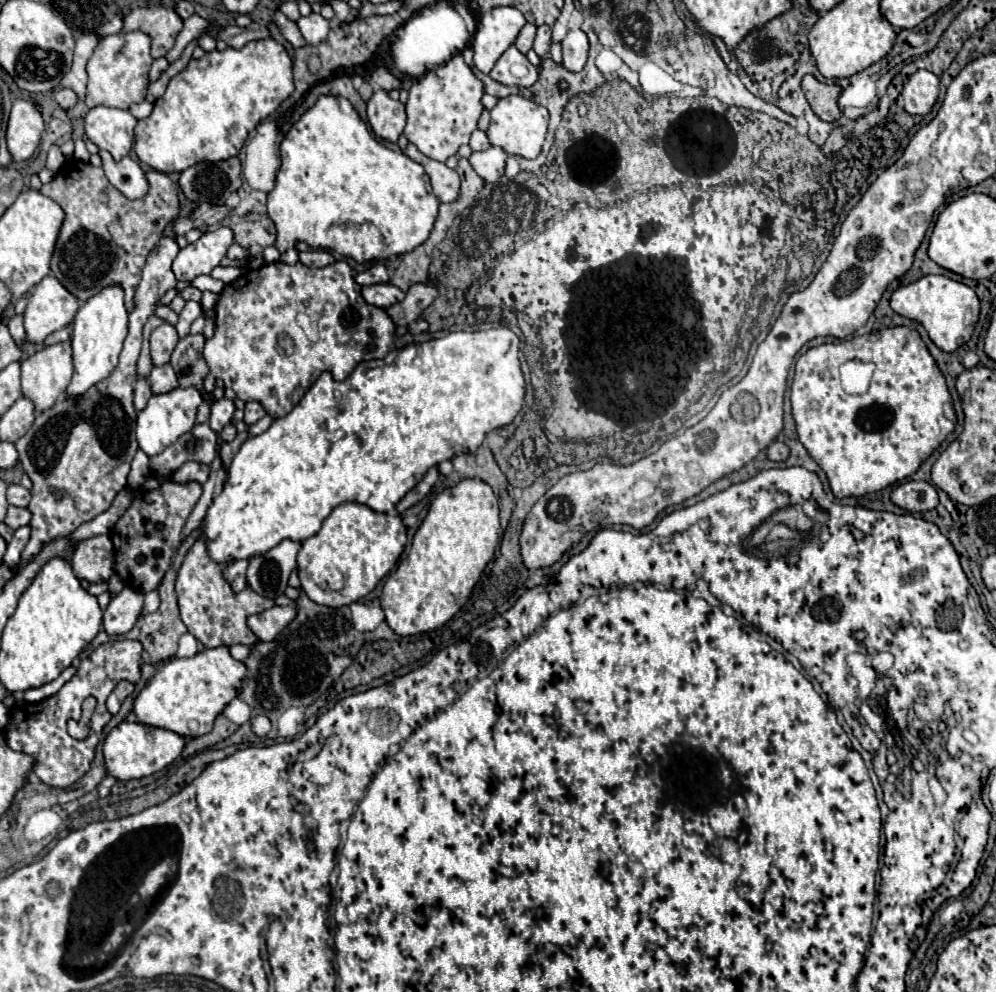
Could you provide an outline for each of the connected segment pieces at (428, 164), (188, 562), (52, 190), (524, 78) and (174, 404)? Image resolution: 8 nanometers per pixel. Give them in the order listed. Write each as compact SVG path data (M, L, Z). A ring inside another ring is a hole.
M408 143L406 151L404 151L412 161L420 163L424 167L424 171L428 173L430 177L430 183L432 183L432 191L434 195L438 197L440 203L452 203L456 197L458 197L458 191L460 191L460 177L454 169L446 167L444 163L440 161L434 161L434 159L428 159L416 145Z
M196 539L194 547L188 551L188 555L178 571L178 577L176 577L176 593L178 593L182 621L188 627L188 631L200 643L204 643L204 647L220 647L220 645L228 647L234 643L242 643L242 645L252 647L258 639L248 629L246 617L250 613L260 613L260 611L272 607L274 601L268 597L256 595L248 587L242 593L234 595L230 585L222 577L224 567L226 565L218 565L218 563L210 561L206 555L206 543L202 539ZM226 621L230 621L230 625L226 625Z
M68 161L40 193L56 201L66 217L56 241L50 269L54 277L80 301L96 295L102 287L120 283L126 295L126 309L132 311L132 297L148 253L162 239L166 223L178 217L178 189L166 173L148 171L148 193L142 199L124 197L104 175L102 167L84 161Z
M514 45L508 47L508 53L496 61L490 77L502 85L530 87L536 83L540 75L540 65L532 65L524 53L520 53Z
M176 387L170 393L160 393L160 395L152 395L146 403L146 407L142 411L138 411L138 423L136 423L136 437L138 437L138 445L140 449L154 457L158 453L162 453L168 445L176 443L180 435L188 433L194 423L196 423L196 409L202 403L202 395L196 387Z

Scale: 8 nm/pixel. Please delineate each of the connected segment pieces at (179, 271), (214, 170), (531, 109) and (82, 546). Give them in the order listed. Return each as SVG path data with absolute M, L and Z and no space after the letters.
M218 227L216 231L206 231L196 243L180 249L174 259L172 271L178 281L192 281L196 275L208 275L224 259L228 247L234 241L230 227Z
M230 157L218 163L198 163L180 173L178 185L186 199L194 205L224 205L226 199L240 189L240 159Z
M510 95L500 99L490 115L492 119L486 133L494 147L500 147L510 155L520 155L524 159L536 159L540 155L548 131L548 111L544 111L542 105L534 103L532 99L524 99L522 95Z
M98 535L92 539L78 541L72 547L68 559L78 579L88 579L90 583L98 583L110 579L112 557L114 557L114 549L110 537Z

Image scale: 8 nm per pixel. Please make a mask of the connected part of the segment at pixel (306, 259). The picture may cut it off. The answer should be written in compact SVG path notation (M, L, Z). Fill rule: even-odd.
M306 251L306 253L300 253L300 261L308 267L328 267L336 259L328 251Z

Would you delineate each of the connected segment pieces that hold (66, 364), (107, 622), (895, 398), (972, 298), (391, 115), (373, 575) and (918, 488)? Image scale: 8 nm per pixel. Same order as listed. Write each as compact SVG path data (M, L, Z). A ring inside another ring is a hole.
M62 341L50 347L36 351L32 357L22 361L22 395L32 399L36 411L50 409L58 397L64 395L64 387L68 387L72 379L72 345L70 341Z
M124 587L104 609L104 629L110 635L124 635L142 613L144 595L132 587Z
M892 327L874 331L870 335L852 337L840 343L824 343L808 349L798 361L792 381L792 415L800 443L806 447L810 457L826 473L830 489L836 497L860 497L894 485L918 471L932 451L954 431L956 421L944 415L944 405L950 403L946 381L928 353L918 331L908 327ZM846 361L872 361L876 365L870 387L862 395L848 395L840 387L838 369Z
M926 275L910 285L898 287L890 297L890 307L902 317L922 323L934 345L946 353L956 351L972 337L980 315L980 301L976 293L968 285L952 281L944 275Z
M376 89L368 101L368 121L378 137L396 143L406 125L404 105L392 99L384 89Z
M344 503L332 511L322 529L302 541L298 551L298 577L302 591L320 605L344 607L366 597L396 565L406 545L406 527L400 515L376 513L360 503Z
M904 481L892 491L890 501L908 513L924 513L938 505L938 493L926 481Z

